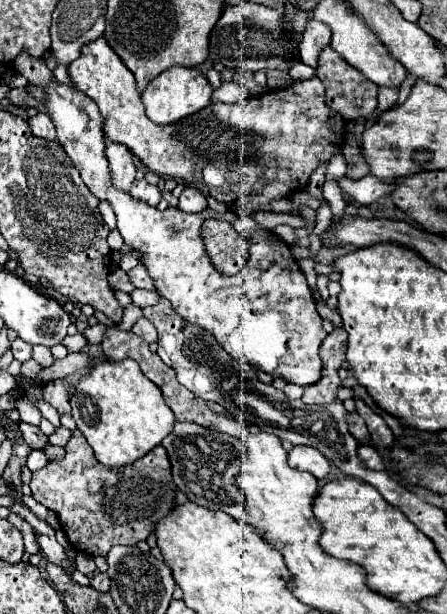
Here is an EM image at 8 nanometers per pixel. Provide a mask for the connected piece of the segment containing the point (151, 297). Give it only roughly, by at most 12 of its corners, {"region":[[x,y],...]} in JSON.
{"region":[[133,290],[133,304],[143,308],[159,302],[157,290]]}

